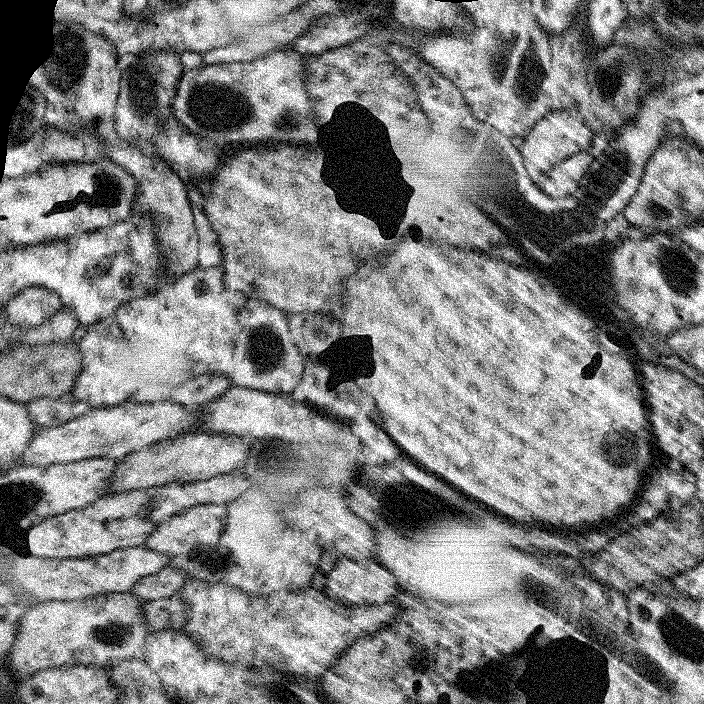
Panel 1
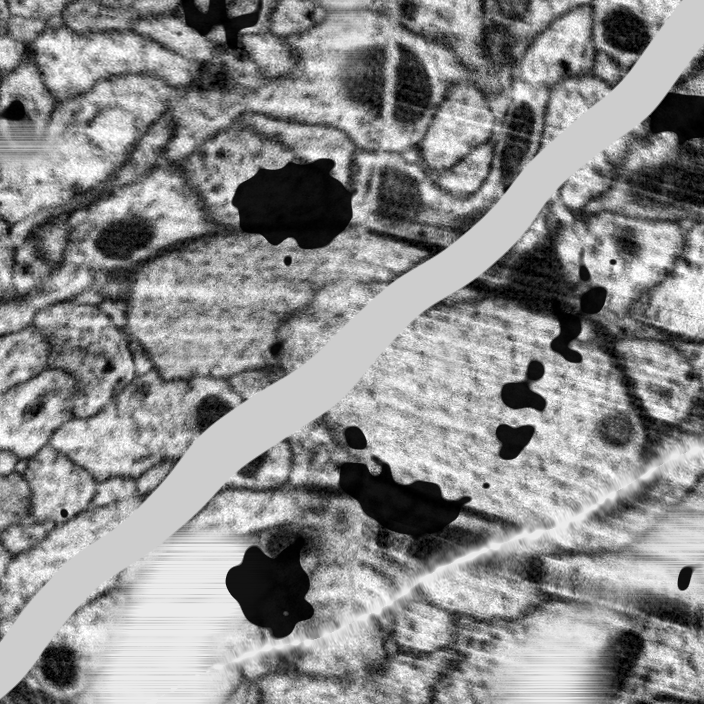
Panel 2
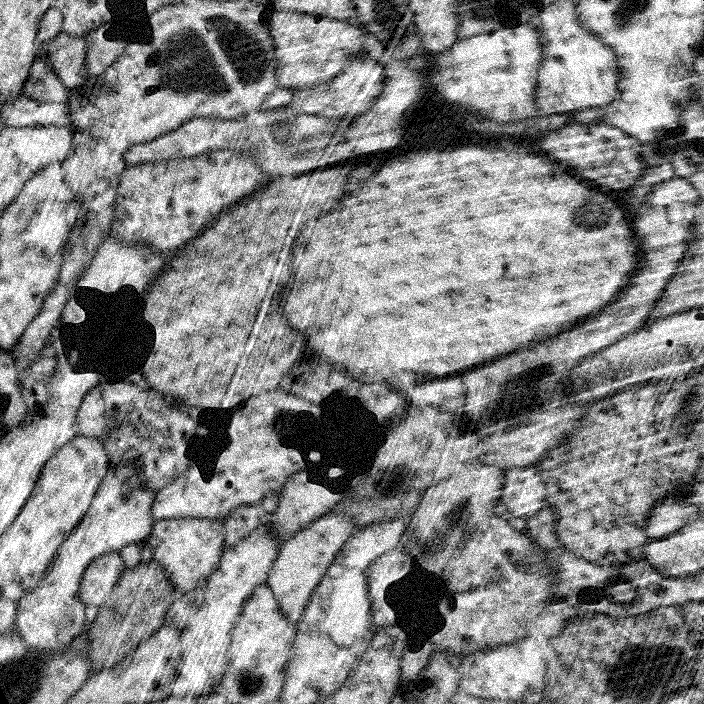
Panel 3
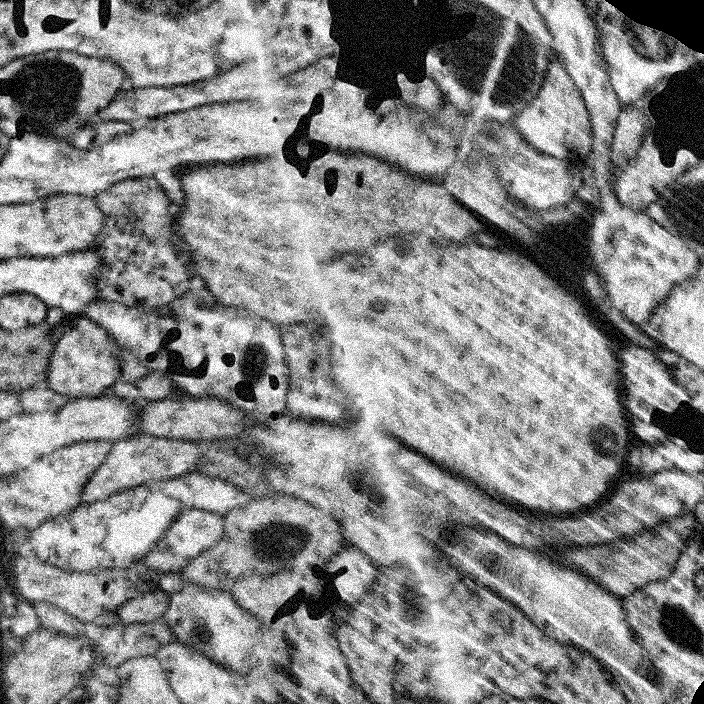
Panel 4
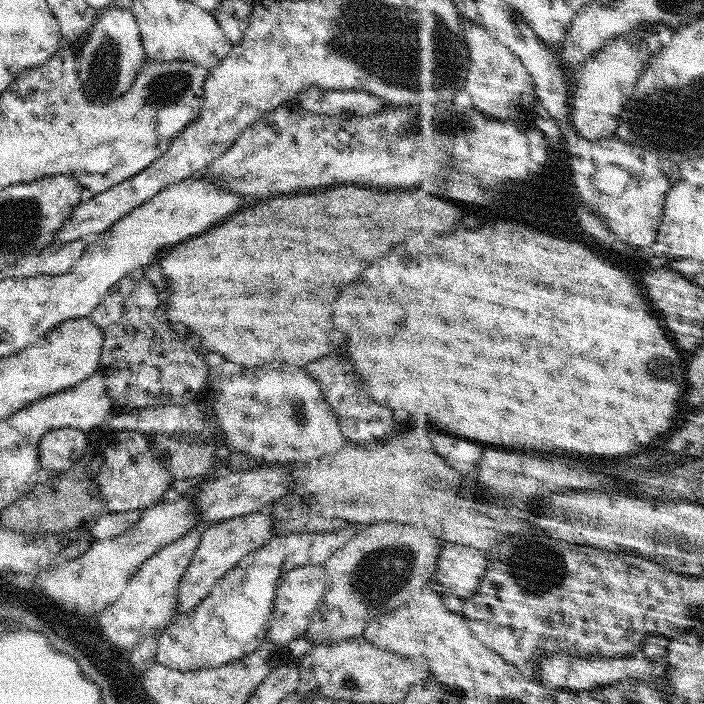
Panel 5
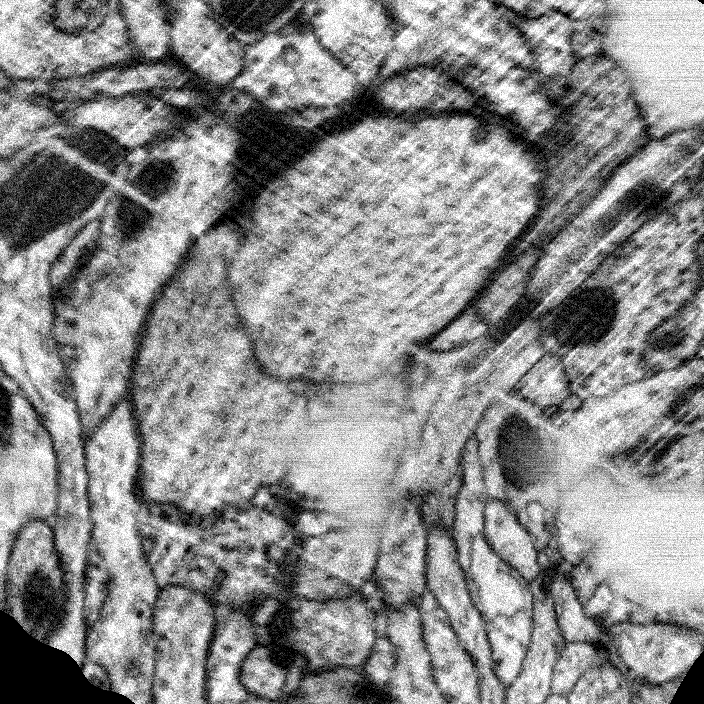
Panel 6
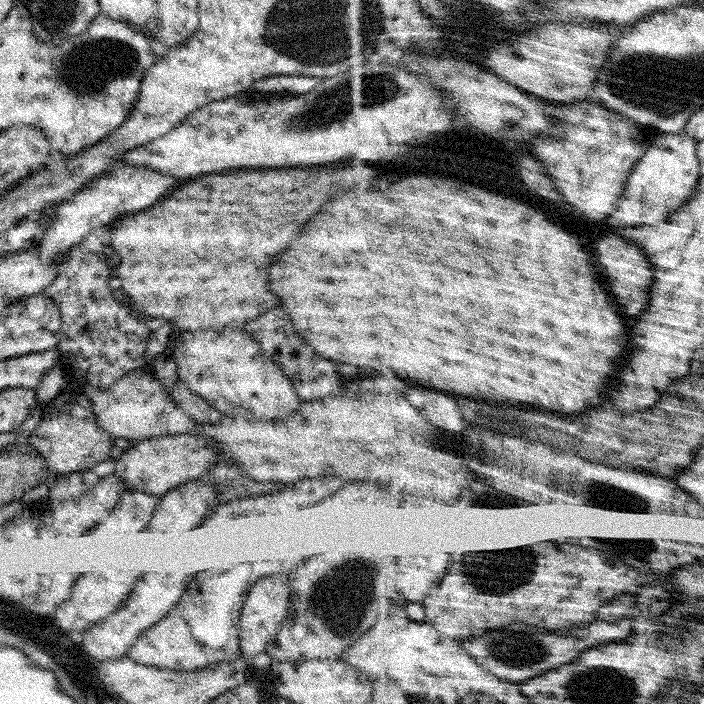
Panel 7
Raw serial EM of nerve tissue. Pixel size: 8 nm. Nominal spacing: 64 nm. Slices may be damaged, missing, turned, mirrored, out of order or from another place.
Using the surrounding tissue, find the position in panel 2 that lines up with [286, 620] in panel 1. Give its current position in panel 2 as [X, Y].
[376, 686]

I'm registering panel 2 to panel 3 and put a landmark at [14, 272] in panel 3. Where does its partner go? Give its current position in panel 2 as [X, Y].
[52, 154]

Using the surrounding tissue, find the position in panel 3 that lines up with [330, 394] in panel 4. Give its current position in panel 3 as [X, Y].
[367, 395]

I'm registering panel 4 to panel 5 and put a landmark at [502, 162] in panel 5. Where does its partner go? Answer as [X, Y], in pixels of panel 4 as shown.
[529, 191]

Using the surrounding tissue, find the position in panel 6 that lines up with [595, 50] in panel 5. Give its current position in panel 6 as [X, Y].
[166, 18]

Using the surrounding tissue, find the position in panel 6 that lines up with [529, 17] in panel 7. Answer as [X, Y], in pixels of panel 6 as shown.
[166, 45]

